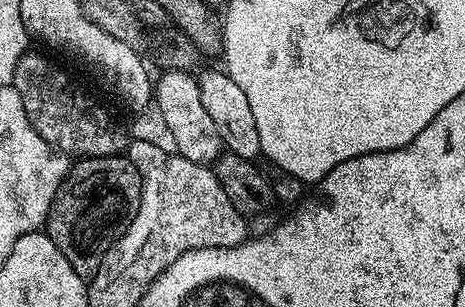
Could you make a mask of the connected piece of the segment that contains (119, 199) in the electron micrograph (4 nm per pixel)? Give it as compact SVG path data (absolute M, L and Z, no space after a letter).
M128 156L83 157L63 179L43 229L55 247L67 255L73 270L81 277L91 279L99 271L109 248L135 219L140 202L141 176Z

